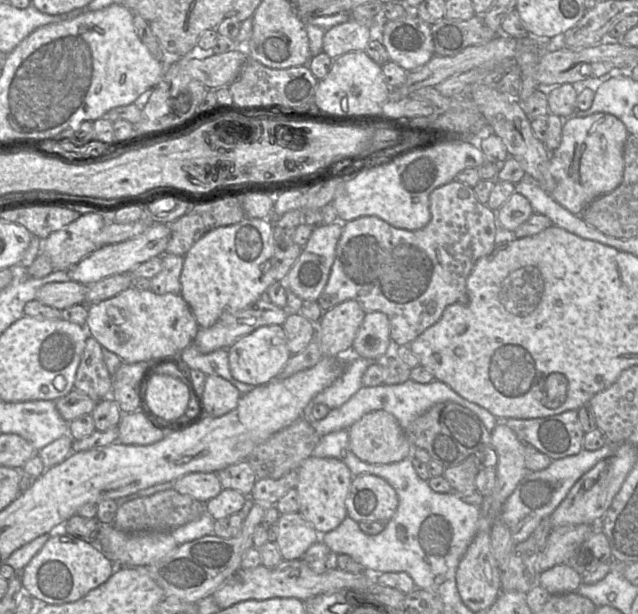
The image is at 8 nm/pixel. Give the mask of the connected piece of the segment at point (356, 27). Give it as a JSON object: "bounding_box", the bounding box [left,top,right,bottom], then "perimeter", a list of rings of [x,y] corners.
{"bounding_box":[322,19,374,59],"perimeter":[[[350,19],[325,31],[322,51],[336,59],[351,51],[365,51],[373,37],[374,31],[370,26]]]}

